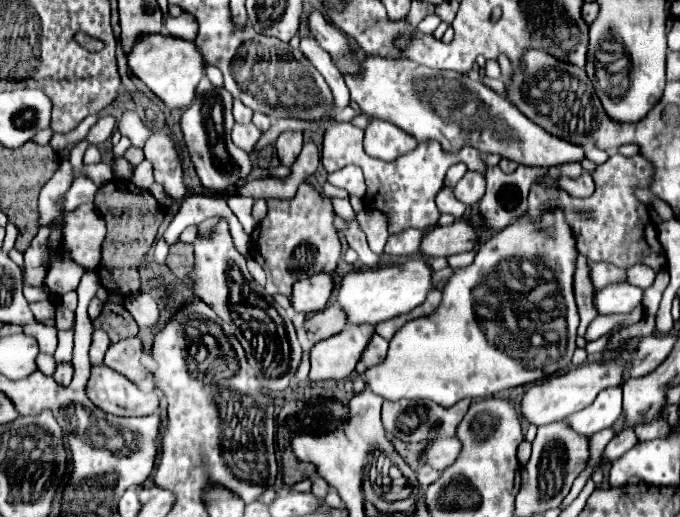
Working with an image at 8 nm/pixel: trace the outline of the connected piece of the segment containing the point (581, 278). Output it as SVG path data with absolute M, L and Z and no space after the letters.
M580 254L576 260L576 276L574 276L574 298L576 298L578 312L580 312L578 336L584 336L586 326L596 316L596 310L592 308L592 294L594 294L594 286L588 278L588 260Z

